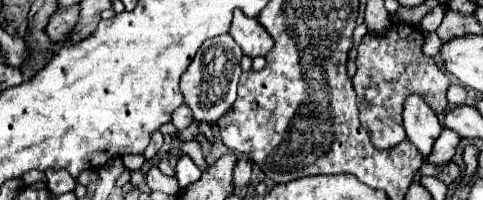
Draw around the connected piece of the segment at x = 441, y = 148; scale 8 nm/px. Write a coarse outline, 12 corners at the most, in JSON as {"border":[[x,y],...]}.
{"border":[[443,128],[427,162],[447,164],[455,156],[457,132]]}

